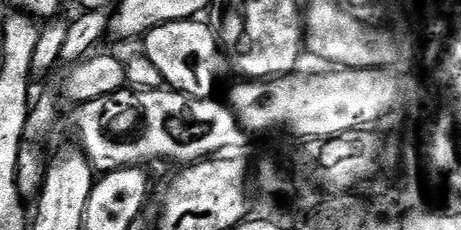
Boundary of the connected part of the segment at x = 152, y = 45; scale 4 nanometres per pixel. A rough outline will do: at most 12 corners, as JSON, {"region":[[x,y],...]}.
{"region":[[175,20],[143,37],[165,85],[213,95],[230,72],[215,31]]}

